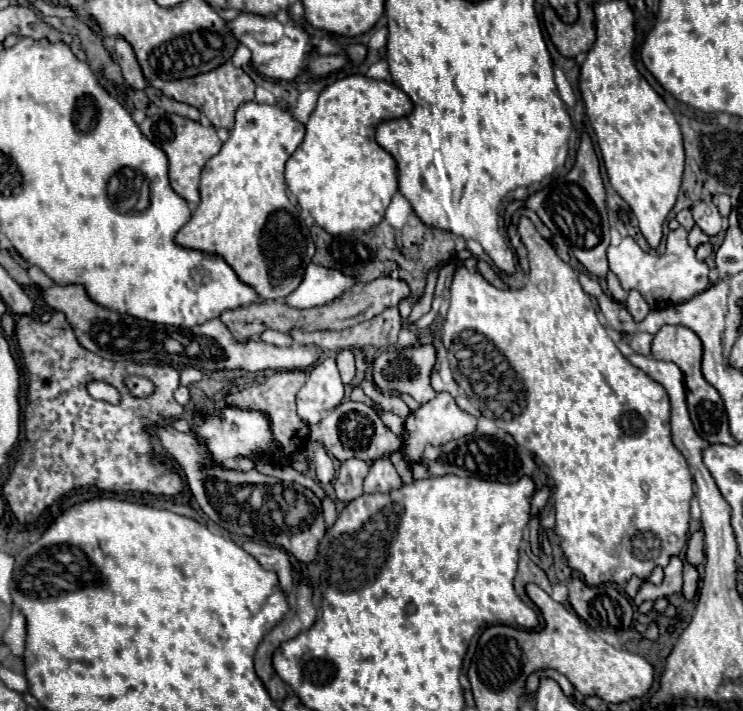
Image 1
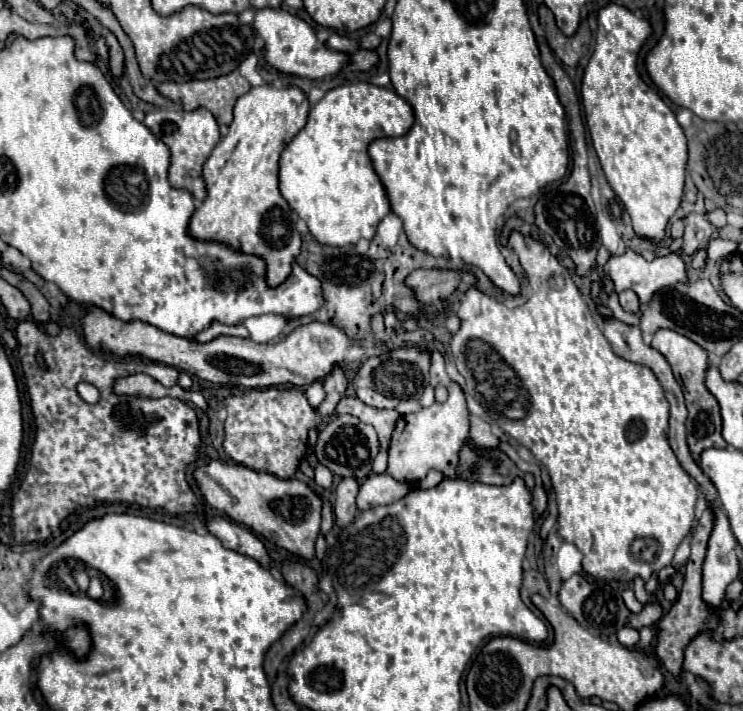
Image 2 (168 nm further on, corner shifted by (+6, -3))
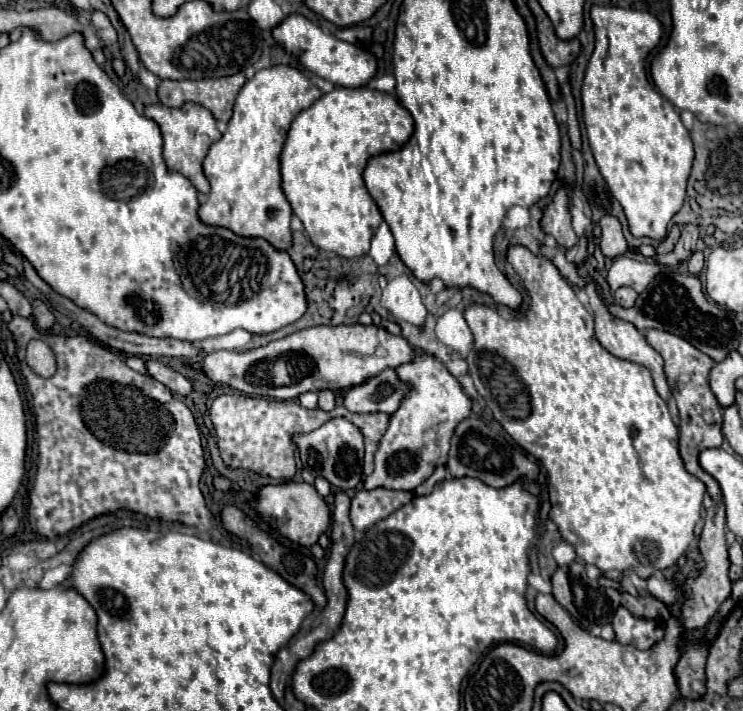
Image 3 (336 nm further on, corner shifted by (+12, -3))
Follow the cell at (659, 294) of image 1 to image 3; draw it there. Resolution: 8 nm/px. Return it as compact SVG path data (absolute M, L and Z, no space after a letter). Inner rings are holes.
M624 254L614 260L606 280L612 290L630 286L640 294L656 278L658 272L660 272L660 264L656 264L654 260L638 260L634 256Z

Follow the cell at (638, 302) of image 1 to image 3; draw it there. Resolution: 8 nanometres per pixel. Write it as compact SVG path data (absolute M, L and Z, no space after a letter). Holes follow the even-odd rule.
M618 288L616 292L614 292L614 302L618 304L618 306L622 306L622 308L632 308L632 304L636 302L636 292L632 290L632 288Z

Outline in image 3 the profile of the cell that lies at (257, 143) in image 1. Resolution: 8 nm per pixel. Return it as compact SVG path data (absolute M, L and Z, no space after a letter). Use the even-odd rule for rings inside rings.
M288 66L264 68L244 84L226 132L204 158L204 174L210 182L208 200L198 208L204 224L228 228L244 238L264 238L276 250L292 246L292 208L280 186L280 152L292 120L320 96L308 76Z

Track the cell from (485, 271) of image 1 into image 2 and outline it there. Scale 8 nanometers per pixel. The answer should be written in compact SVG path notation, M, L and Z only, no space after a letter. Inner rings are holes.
M414 270L406 278L406 284L414 288L418 300L422 300L424 304L436 304L462 286L472 286L474 282L474 274L458 270Z

